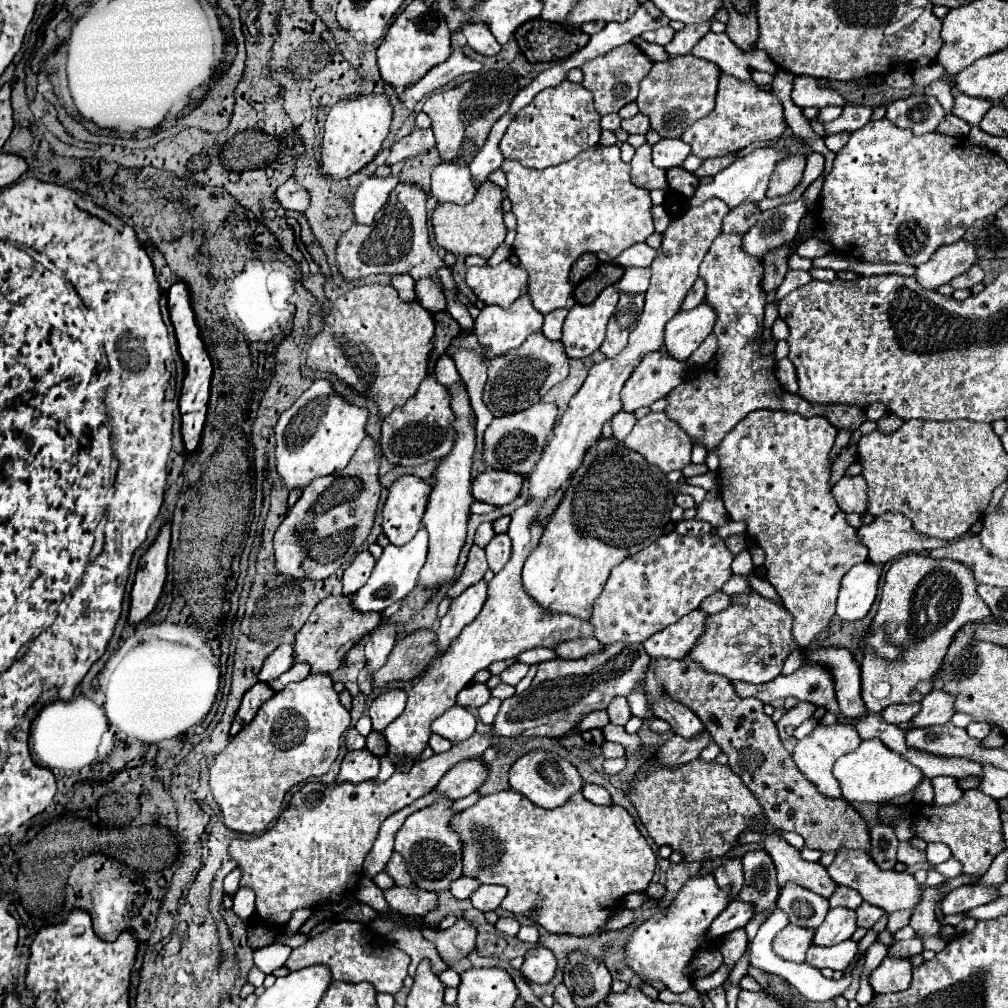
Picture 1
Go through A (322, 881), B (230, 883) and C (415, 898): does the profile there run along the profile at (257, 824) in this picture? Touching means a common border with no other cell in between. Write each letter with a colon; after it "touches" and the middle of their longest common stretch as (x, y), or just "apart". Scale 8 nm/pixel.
A: touches (274, 821)
B: apart
C: apart

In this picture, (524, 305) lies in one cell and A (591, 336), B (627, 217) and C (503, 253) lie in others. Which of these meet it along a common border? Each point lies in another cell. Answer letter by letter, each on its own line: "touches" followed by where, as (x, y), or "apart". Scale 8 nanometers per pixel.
A: apart
B: touches (533, 303)
C: apart

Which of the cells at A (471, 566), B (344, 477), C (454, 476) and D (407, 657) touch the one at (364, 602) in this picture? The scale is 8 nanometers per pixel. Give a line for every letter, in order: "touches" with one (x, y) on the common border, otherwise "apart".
A: apart
B: apart
C: touches (426, 552)
D: apart

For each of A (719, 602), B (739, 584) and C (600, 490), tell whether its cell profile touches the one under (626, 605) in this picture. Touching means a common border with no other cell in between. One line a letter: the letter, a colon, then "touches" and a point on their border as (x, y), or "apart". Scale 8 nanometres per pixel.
A: touches (709, 595)
B: touches (727, 582)
C: touches (617, 565)

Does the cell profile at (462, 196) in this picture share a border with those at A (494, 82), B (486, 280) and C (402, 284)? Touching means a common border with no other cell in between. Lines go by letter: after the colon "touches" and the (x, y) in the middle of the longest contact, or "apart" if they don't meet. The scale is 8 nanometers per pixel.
A: touches (455, 163)
B: apart
C: apart

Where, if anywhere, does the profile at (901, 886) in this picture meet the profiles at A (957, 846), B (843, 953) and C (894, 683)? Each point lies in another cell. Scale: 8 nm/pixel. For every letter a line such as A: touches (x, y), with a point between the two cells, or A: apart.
A: apart
B: apart
C: apart

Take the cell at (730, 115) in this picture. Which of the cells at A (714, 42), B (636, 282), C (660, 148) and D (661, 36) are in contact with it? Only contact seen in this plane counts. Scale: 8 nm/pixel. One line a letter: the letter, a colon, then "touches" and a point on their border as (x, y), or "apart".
A: touches (736, 77)
B: apart
C: touches (687, 143)
D: apart

